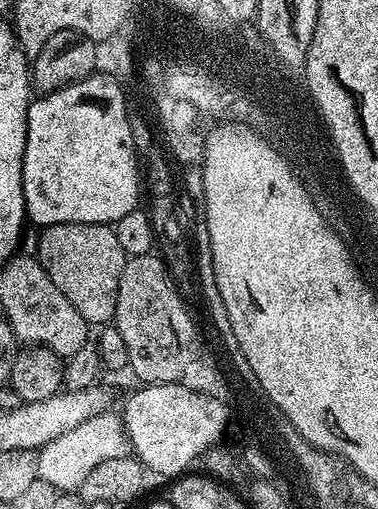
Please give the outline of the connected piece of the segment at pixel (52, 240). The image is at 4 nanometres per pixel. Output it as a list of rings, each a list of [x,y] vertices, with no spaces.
[[[57,223],[40,232],[41,240],[37,243],[35,258],[47,269],[47,277],[59,285],[59,293],[75,305],[78,313],[90,325],[109,325],[114,322],[113,314],[119,293],[119,277],[123,277],[126,253],[119,245],[119,237],[112,226],[104,223]]]

